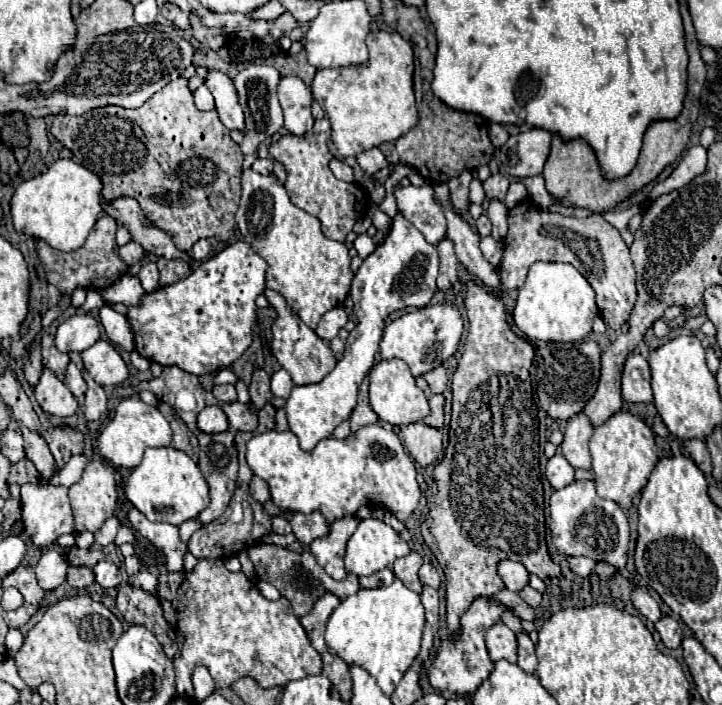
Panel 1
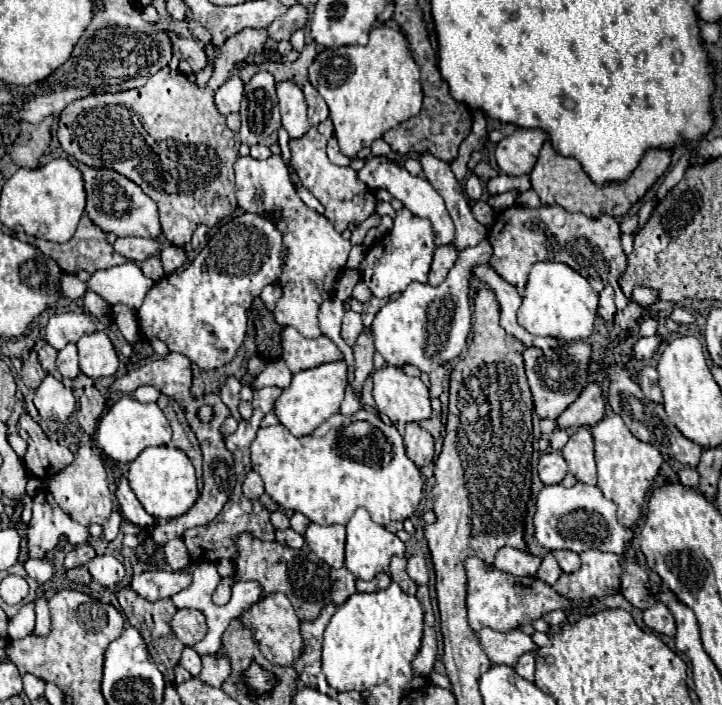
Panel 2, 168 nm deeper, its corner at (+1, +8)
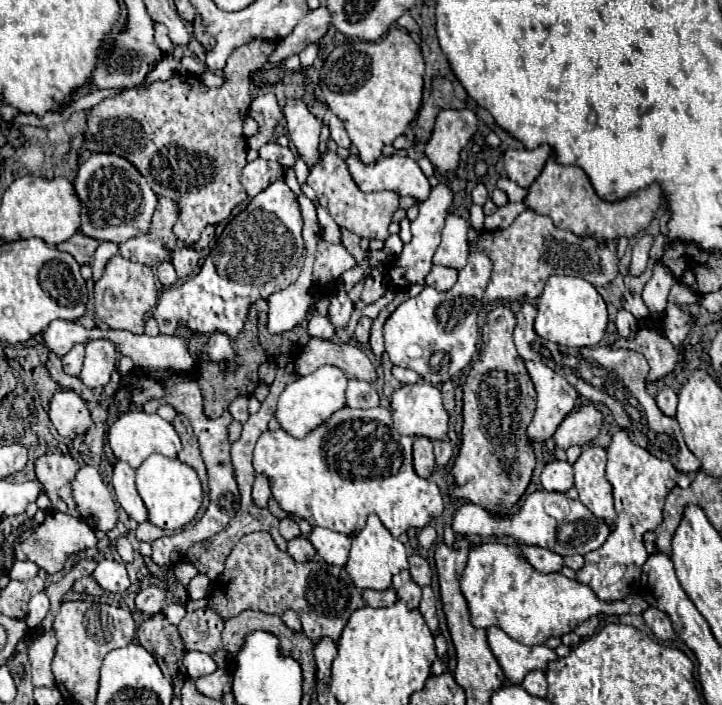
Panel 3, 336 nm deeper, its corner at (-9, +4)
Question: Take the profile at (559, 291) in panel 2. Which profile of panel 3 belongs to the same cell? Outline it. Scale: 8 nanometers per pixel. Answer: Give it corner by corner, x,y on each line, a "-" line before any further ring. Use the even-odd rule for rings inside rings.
550,276
538,298
534,330
540,338
562,346
596,346
606,332
608,312
598,290
578,276

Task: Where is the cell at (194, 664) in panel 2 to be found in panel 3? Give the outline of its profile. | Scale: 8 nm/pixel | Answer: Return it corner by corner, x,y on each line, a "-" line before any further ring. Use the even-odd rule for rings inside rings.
188,652
184,656
184,666
188,670
188,676
194,680
198,680
200,676
212,674
218,668
216,662
212,660
212,656
204,654
204,652

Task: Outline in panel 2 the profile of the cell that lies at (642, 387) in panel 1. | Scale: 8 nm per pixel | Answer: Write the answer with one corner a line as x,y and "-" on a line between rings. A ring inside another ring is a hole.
644,368
640,374
638,374
638,384
644,392
644,396
656,404
662,404
662,392
660,392
660,386
658,386
658,372
656,368

